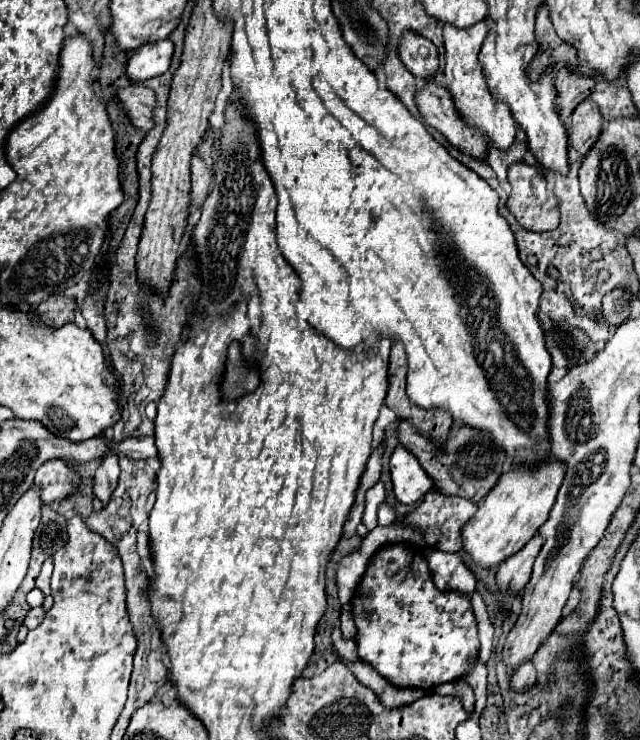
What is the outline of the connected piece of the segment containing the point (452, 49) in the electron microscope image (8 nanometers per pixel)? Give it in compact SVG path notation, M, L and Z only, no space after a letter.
M478 22L470 28L454 28L452 24L444 24L442 28L442 36L444 36L444 48L446 48L446 66L444 66L444 76L448 80L448 90L454 98L454 104L458 108L458 112L462 114L462 118L476 128L482 128L488 138L496 144L496 148L500 150L508 150L508 146L514 142L514 134L516 134L516 126L514 120L510 116L510 108L504 102L498 102L492 94L490 88L486 84L486 76L484 70L480 66L478 60L478 52L480 46L484 42L488 34L488 26L486 22Z

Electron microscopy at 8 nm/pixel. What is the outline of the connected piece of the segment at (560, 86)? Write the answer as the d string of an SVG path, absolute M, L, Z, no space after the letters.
M560 68L556 72L556 112L560 114L560 120L564 122L564 126L568 128L570 122L570 114L574 112L574 108L584 102L592 92L594 92L594 84L596 78L590 76L580 76L580 72L574 72L574 76L570 76L570 72L566 72L566 68Z

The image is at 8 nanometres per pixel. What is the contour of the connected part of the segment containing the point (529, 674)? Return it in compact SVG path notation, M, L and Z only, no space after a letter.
M531 661L522 664L512 675L511 686L514 690L526 690L536 683L537 672Z

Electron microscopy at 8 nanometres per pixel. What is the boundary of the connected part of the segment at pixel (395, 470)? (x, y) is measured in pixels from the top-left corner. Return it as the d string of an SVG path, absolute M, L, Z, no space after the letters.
M398 446L390 458L390 476L394 482L394 496L402 504L416 504L434 486L414 454L404 446Z

